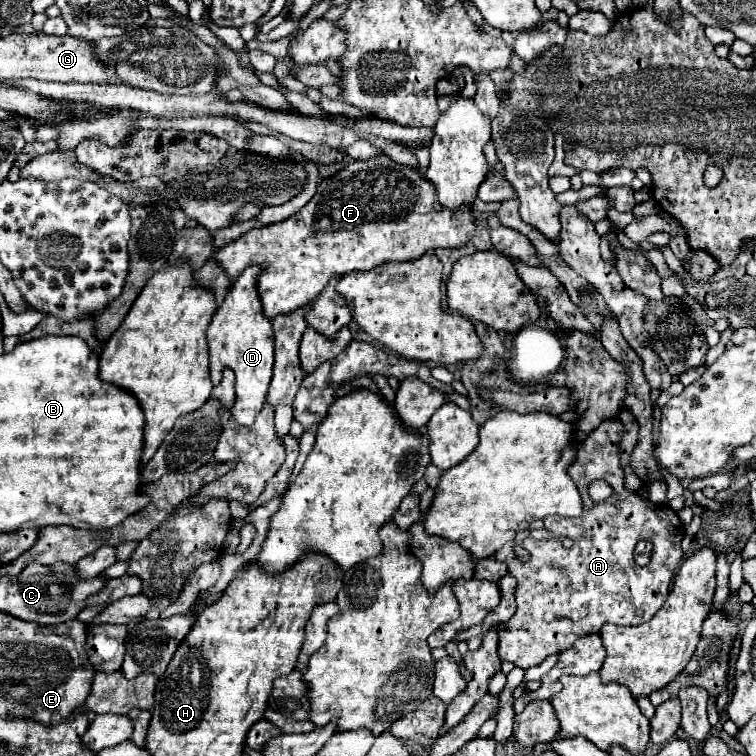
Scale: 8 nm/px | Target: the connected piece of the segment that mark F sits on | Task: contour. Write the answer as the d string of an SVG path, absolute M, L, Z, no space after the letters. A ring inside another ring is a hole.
M377 157L355 161L331 179L323 179L317 185L313 199L299 213L281 223L251 229L237 241L221 247L221 251L215 251L213 259L223 267L229 283L233 283L233 279L239 277L249 265L261 265L261 275L257 277L257 293L263 305L263 315L273 319L315 299L315 295L323 291L331 277L339 277L351 271L371 271L385 263L413 261L437 247L463 247L473 233L475 217L471 215L469 207L443 207L435 199L435 187L431 187L431 183L427 183L427 179L423 179L415 169L399 165L389 157Z

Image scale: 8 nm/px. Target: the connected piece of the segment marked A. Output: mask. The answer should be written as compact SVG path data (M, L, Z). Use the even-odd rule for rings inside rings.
M611 419L607 423L601 423L579 447L573 463L569 465L567 473L575 481L577 489L581 491L583 499L583 513L579 519L563 519L563 517L547 517L545 519L545 529L553 533L553 543L545 541L535 541L535 539L525 539L521 545L529 553L529 561L519 561L513 555L513 543L507 543L507 547L501 547L495 553L497 561L507 563L507 571L517 579L517 611L515 615L499 623L495 629L499 633L499 659L501 661L511 661L513 665L521 669L529 669L533 665L543 663L545 657L553 653L563 653L573 643L591 633L599 633L599 629L605 623L615 623L615 625L641 625L647 623L665 603L669 595L669 585L683 561L683 549L681 549L681 539L685 533L683 523L679 521L677 513L669 505L655 505L647 499L643 499L639 493L629 493L623 485L623 469L619 463L619 445L617 437L621 435L621 421ZM593 479L603 479L613 487L613 495L595 503L589 497L589 483ZM559 537L569 537L573 539L573 547L565 549ZM637 541L651 541L653 543L653 557L649 565L639 567L633 561L633 549Z

